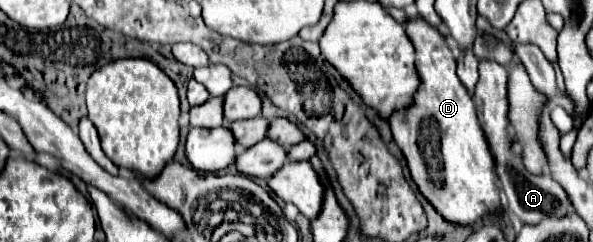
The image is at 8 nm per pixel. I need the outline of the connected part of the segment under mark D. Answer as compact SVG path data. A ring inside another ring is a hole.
M422 17L408 19L406 35L416 47L420 89L416 89L408 109L394 111L390 117L394 141L406 155L414 183L438 213L452 223L474 225L486 213L494 213L502 207L500 189L494 183L494 157L476 119L472 97L466 87L460 85L456 57L446 37Z

